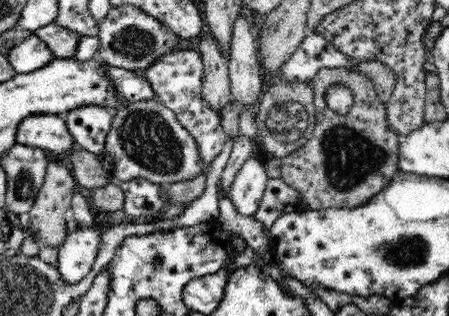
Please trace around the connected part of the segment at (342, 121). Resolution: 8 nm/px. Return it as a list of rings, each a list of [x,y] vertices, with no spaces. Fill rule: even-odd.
[[[320,69],[312,80],[312,92],[315,104],[316,122],[313,134],[306,144],[282,159],[281,180],[295,188],[304,196],[305,203],[311,210],[326,208],[357,208],[378,195],[399,172],[399,145],[401,136],[390,129],[386,119],[386,104],[381,101],[374,83],[361,72],[348,69]],[[332,84],[349,86],[353,92],[354,102],[345,115],[340,115],[326,104],[326,90]]]

